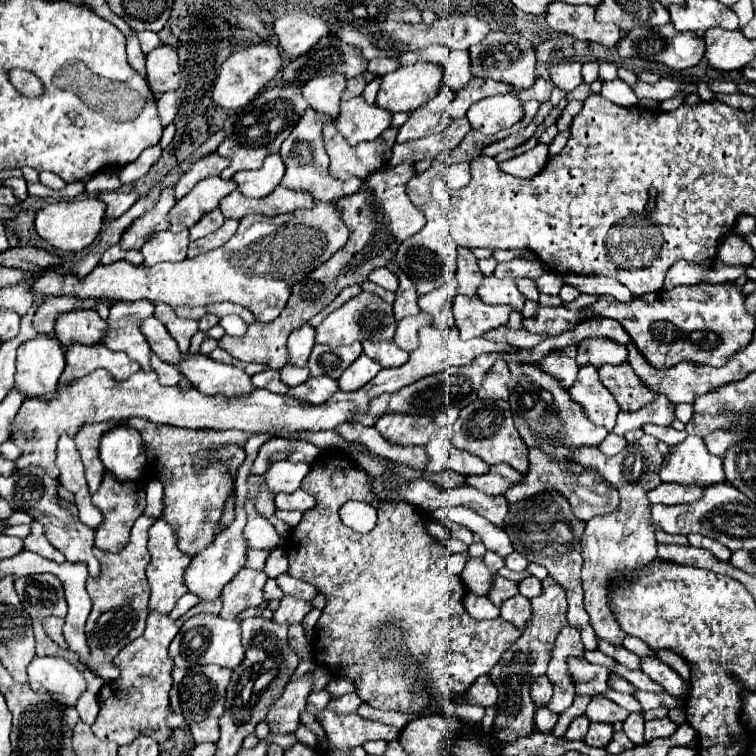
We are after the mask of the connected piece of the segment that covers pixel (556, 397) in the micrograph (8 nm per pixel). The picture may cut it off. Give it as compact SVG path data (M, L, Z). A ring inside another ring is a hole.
M509 364L511 382L509 382L509 404L515 420L515 428L521 434L527 448L539 448L555 460L571 460L567 448L599 446L609 434L605 428L599 428L589 422L589 418L581 412L581 406L569 398L569 392L561 388L561 384L549 374L541 372L537 364Z

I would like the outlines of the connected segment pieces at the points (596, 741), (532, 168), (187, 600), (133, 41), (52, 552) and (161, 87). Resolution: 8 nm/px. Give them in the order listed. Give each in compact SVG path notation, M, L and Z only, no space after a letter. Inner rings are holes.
M593 722L589 726L589 732L587 736L583 738L589 746L599 746L599 748L605 748L605 744L611 740L613 736L613 726L611 724L601 724L601 722Z
M537 144L535 148L531 148L529 152L525 154L519 154L507 162L501 162L499 168L505 172L505 174L511 174L511 176L517 176L517 178L533 178L535 174L539 174L545 164L547 164L547 158L549 158L549 150L545 144Z
M187 592L179 602L177 602L177 606L171 610L171 614L169 614L169 618L173 618L173 620L177 620L177 618L181 618L187 610L191 610L195 604L199 602L199 598L195 596L195 594L191 594L191 592Z
M129 36L127 38L127 60L133 66L135 72L139 72L141 76L145 76L145 54L139 48L139 40L137 36Z
M31 522L31 532L23 540L23 544L25 544L25 550L29 550L29 552L37 552L39 556L45 556L45 558L49 558L49 560L53 560L57 564L65 562L65 556L57 548L53 548L49 544L49 540L45 538L43 528L39 526L39 522Z
M157 46L147 54L147 82L153 94L179 88L179 58L171 46Z

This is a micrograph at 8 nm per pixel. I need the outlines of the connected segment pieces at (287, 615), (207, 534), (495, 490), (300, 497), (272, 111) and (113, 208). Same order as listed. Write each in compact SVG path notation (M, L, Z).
M283 596L281 606L275 610L273 614L273 622L277 624L297 624L305 618L305 614L311 610L309 602L291 598L291 596Z
M129 418L129 426L139 430L145 452L147 452L147 464L149 470L163 482L165 494L163 494L163 514L161 520L165 520L173 532L177 534L177 546L183 554L199 554L209 546L209 542L215 540L215 524L221 518L225 500L229 498L233 490L233 480L229 478L229 472L223 464L211 464L209 468L203 468L199 474L193 470L193 458L201 450L217 450L225 444L241 444L245 446L249 434L239 430L187 430L187 428L175 428L167 424L153 424L147 418Z
M495 464L487 474L467 476L466 482L485 494L499 496L505 494L505 490L509 490L511 486L519 484L521 478L523 474L513 470L509 464Z
M295 490L293 494L277 494L275 496L275 506L281 510L299 510L307 512L309 508L315 506L315 498L303 490Z
M285 84L285 86L275 86L271 90L261 92L249 106L237 110L233 116L225 120L225 140L219 146L219 154L231 158L231 164L221 172L223 180L229 180L235 172L239 170L253 170L261 168L261 162L265 156L279 152L281 142L289 136L301 114L307 110L307 102L301 96L301 88L295 84Z
M103 192L99 198L107 204L105 216L107 216L109 220L115 220L115 218L119 218L123 212L127 212L129 206L133 206L139 196L137 196L135 192Z

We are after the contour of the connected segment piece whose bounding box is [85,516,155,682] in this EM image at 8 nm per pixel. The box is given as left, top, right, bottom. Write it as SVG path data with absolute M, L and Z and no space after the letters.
M139 516L135 520L135 526L131 528L131 540L129 544L119 550L117 554L103 552L95 548L95 556L101 562L101 574L97 578L87 578L87 592L93 600L93 610L85 624L85 636L91 650L87 666L95 668L97 676L101 676L105 682L115 680L119 676L119 670L111 664L115 654L135 638L139 638L145 630L147 620L147 602L149 602L149 584L145 576L145 568L149 564L149 552L147 552L147 530L155 522L155 518Z

